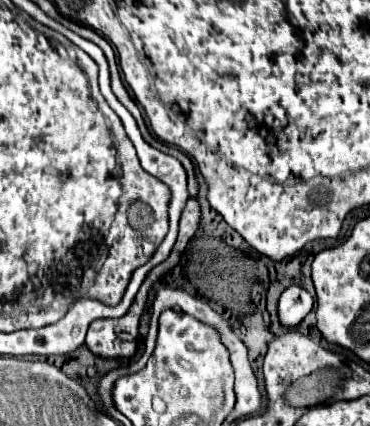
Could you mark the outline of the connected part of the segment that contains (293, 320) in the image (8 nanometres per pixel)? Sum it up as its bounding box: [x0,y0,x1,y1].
[279,285,313,327]

